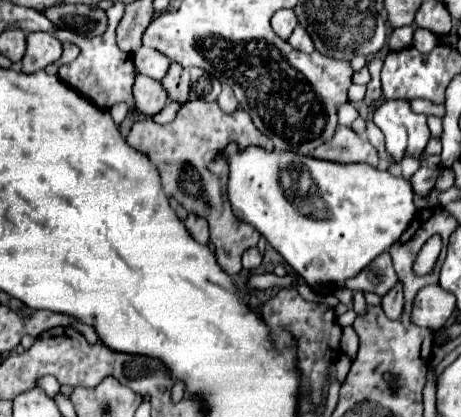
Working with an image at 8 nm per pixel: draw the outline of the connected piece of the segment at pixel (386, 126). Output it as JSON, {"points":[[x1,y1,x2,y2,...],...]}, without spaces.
{"points":[[386,100,374,110,374,124,386,136,386,150,396,162,404,156,420,158,424,152,430,132,426,126,426,116,416,114,408,100]]}

